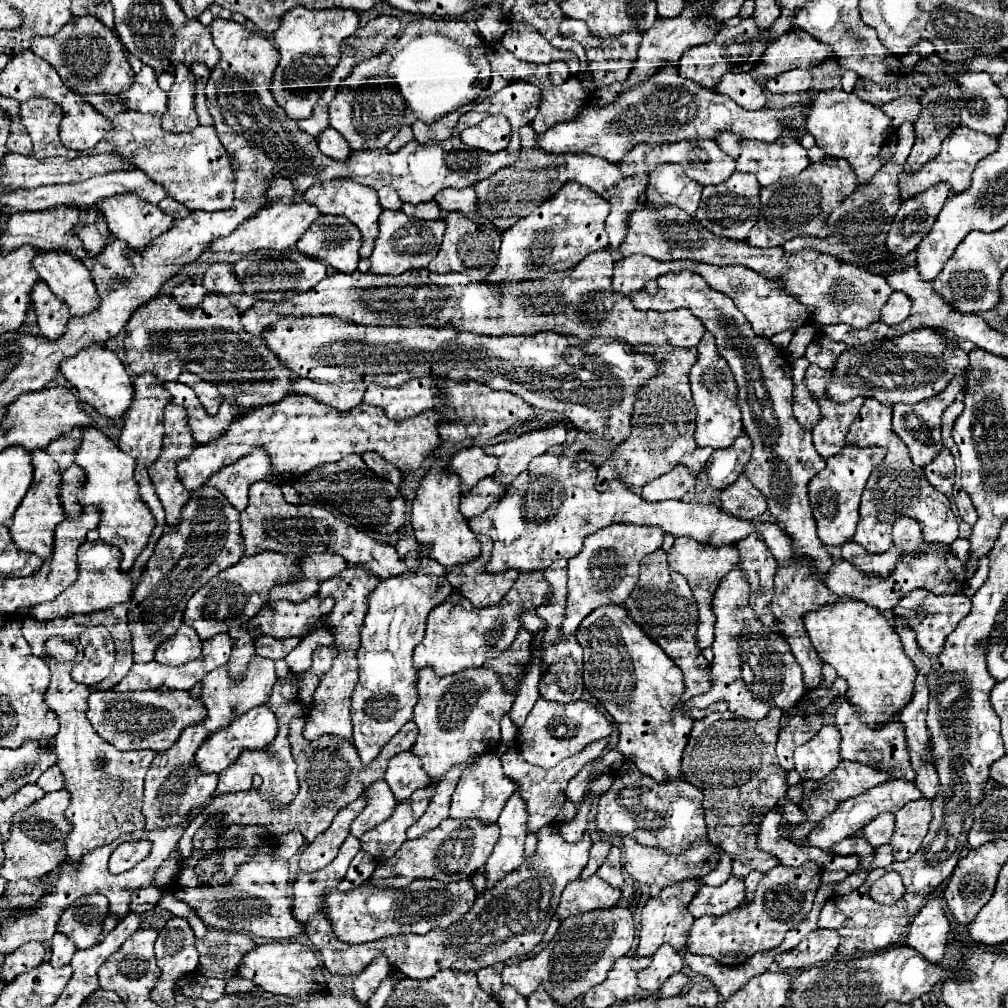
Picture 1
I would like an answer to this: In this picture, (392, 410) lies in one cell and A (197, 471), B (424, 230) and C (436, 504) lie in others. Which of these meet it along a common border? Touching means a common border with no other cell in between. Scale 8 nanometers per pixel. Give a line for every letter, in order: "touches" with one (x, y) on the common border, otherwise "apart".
A: touches (395, 419)
B: apart
C: apart

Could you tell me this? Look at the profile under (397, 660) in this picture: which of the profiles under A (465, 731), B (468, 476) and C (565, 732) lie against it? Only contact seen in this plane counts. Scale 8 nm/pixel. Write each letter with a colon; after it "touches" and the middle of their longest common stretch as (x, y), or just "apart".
A: touches (417, 694)
B: apart
C: apart

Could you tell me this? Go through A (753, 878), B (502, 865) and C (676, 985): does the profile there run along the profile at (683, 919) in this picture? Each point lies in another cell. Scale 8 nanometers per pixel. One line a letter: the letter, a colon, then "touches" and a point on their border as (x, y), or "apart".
A: apart
B: apart
C: apart

